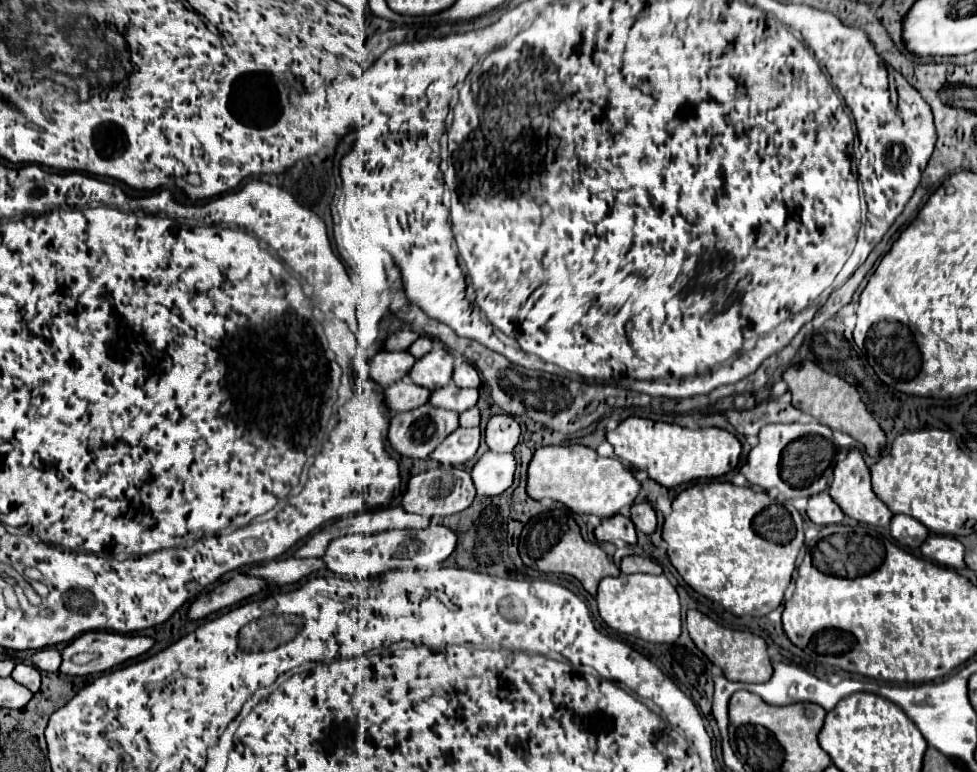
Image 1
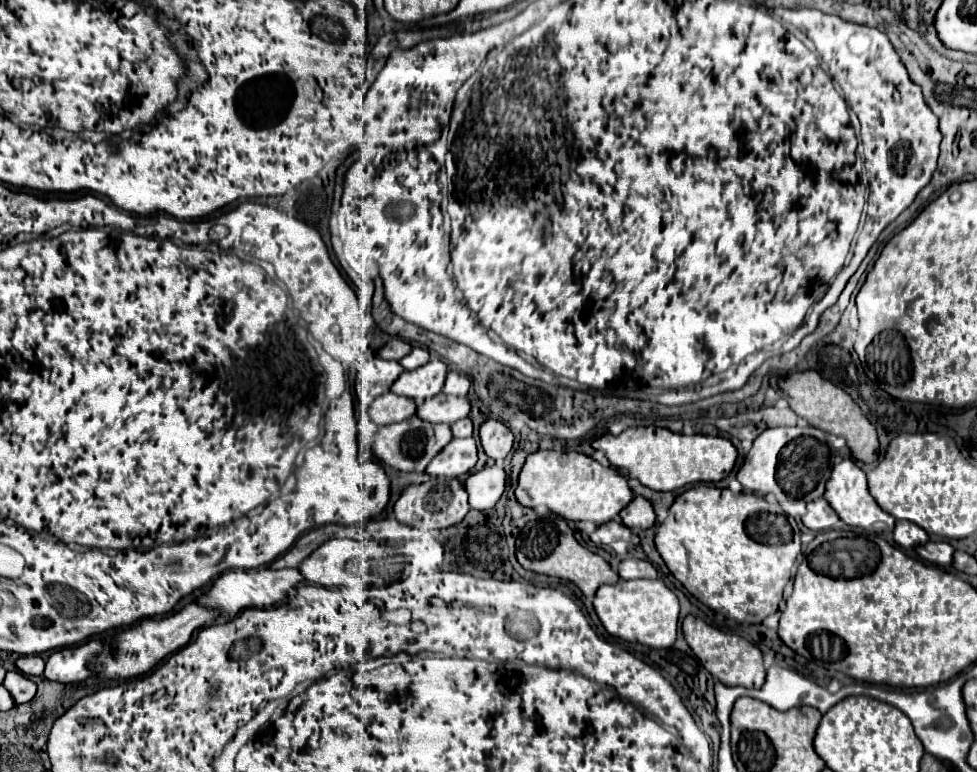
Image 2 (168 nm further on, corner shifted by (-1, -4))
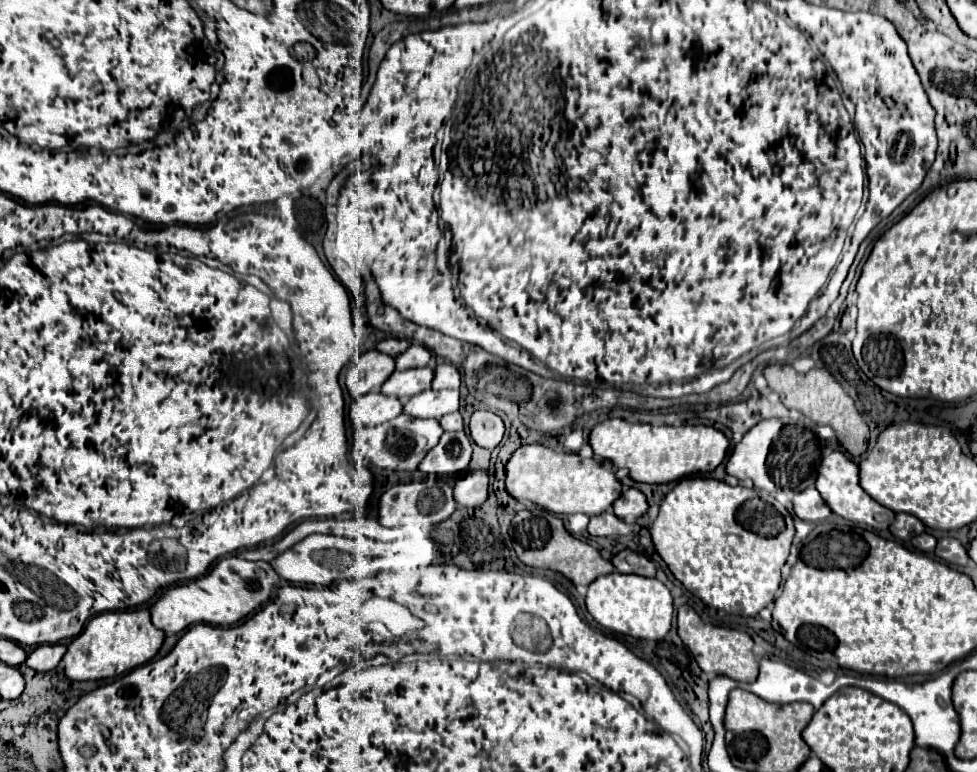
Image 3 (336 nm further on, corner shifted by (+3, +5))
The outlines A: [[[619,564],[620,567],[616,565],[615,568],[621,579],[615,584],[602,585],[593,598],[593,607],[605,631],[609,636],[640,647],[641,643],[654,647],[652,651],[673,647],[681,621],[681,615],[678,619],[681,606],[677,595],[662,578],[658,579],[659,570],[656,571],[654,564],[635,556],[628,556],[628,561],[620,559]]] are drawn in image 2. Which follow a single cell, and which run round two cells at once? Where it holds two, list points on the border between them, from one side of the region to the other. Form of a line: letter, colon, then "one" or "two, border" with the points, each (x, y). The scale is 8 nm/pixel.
A: two, border (621, 578), (639, 578), (657, 579)

